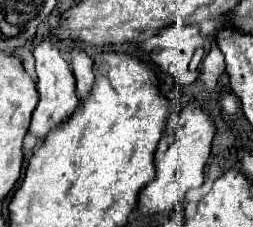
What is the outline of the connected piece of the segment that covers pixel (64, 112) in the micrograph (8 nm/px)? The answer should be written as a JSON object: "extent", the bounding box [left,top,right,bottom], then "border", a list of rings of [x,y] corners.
{"extent":[29,39,79,143],"border":[[[43,39],[35,47],[33,53],[35,53],[35,65],[37,65],[39,103],[37,103],[37,109],[33,111],[33,121],[31,121],[29,131],[31,131],[31,135],[37,137],[39,143],[43,143],[43,139],[47,139],[49,131],[59,127],[59,123],[67,121],[71,117],[71,113],[75,113],[75,109],[79,105],[79,99],[75,95],[75,79],[73,79],[69,61],[61,53],[61,47],[55,45],[51,39]]]}

